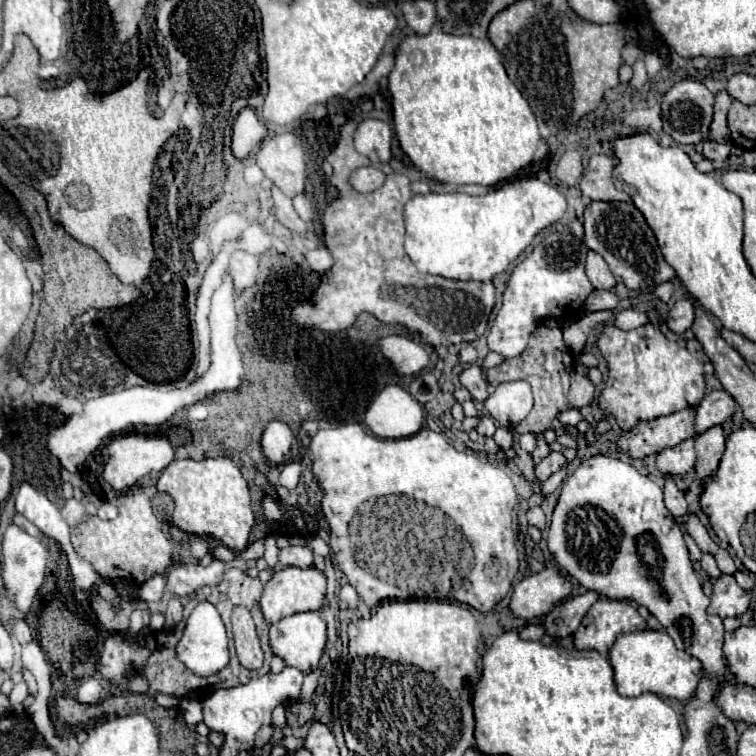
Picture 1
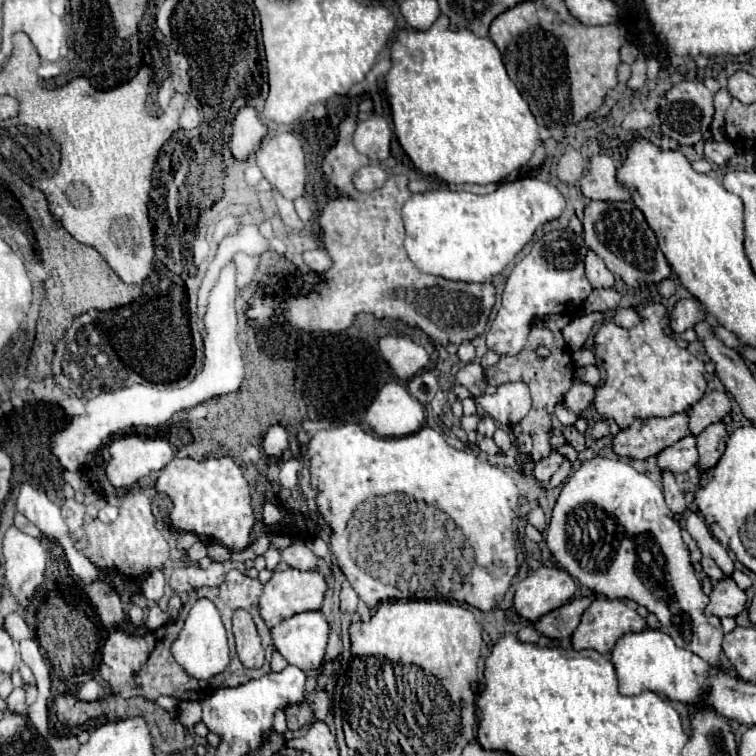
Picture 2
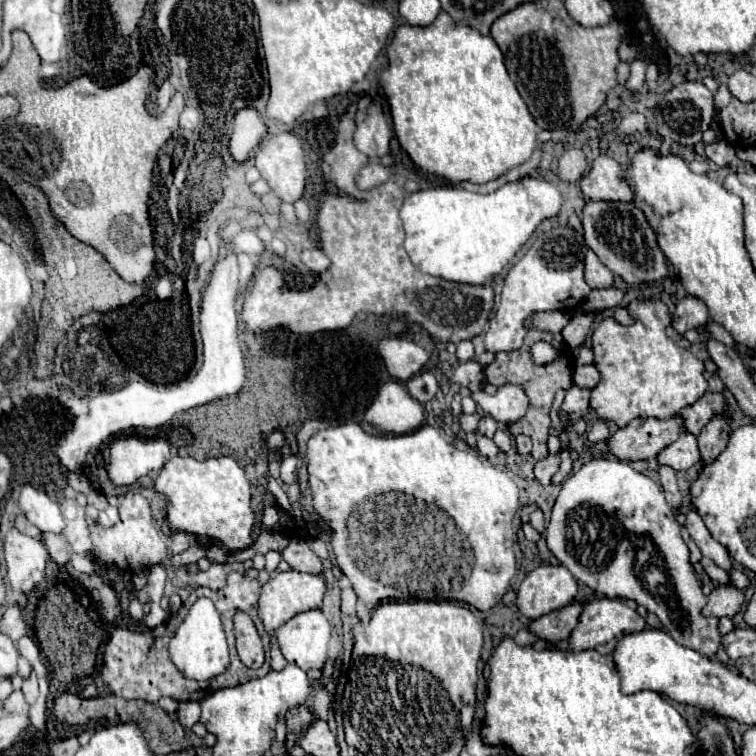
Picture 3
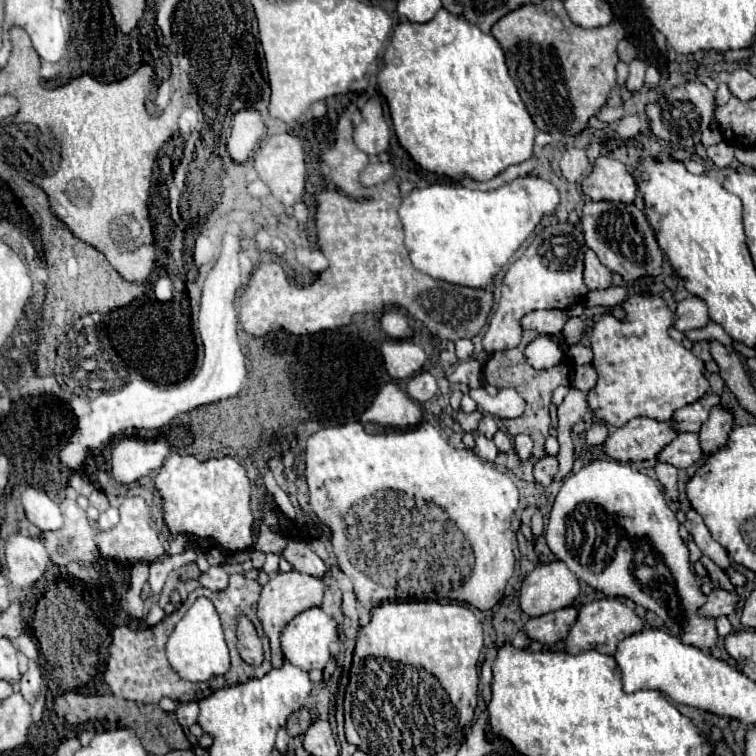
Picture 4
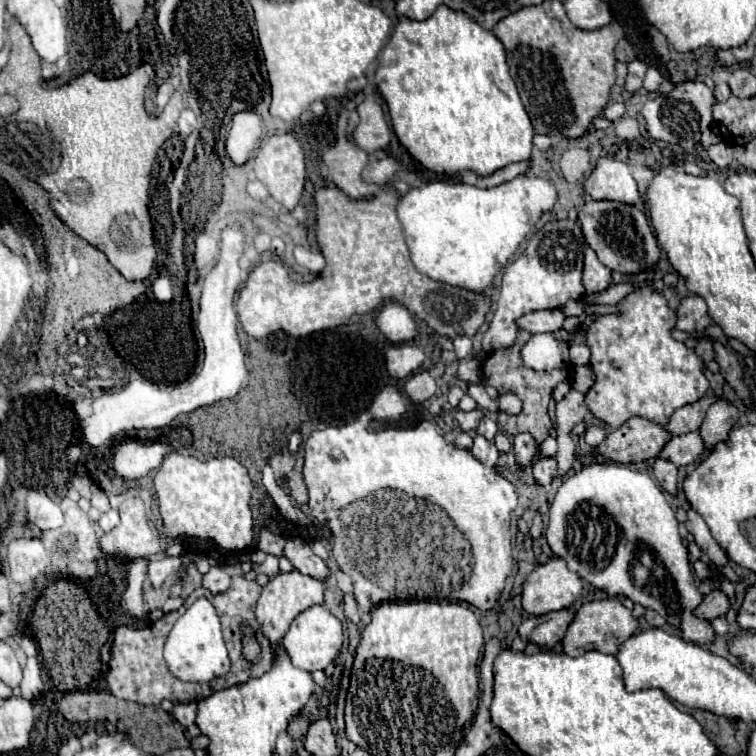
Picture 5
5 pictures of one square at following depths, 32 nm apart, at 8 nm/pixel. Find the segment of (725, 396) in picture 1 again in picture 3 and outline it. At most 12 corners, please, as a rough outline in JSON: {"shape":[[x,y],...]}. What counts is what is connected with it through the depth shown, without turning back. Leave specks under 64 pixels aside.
{"shape":[[706,392],[680,416],[686,430],[698,436],[714,416],[728,410],[724,394]]}

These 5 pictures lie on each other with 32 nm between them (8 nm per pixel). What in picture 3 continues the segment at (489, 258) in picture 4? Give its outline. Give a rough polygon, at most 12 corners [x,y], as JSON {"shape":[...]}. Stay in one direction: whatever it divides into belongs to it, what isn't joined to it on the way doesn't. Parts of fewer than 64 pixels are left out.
{"shape":[[428,188],[400,216],[430,276],[488,284],[560,214],[558,188]]}

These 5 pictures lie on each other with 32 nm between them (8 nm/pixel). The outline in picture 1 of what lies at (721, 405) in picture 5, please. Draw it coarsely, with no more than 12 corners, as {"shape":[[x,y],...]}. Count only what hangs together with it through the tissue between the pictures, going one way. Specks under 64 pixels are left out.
{"shape":[[722,426],[694,440],[694,480],[700,488],[718,470],[724,454]]}

